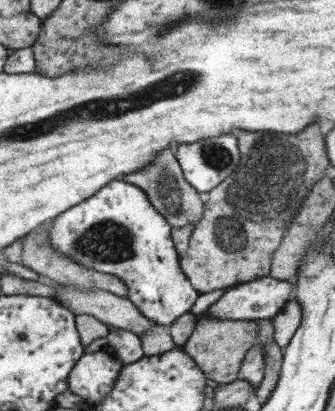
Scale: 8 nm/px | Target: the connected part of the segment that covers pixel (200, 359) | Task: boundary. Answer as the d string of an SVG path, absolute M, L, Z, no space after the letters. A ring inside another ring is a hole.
M205 313L196 316L196 325L188 340L180 347L186 355L202 370L205 378L217 385L237 380L244 356L256 341L256 320L254 321L218 321Z

